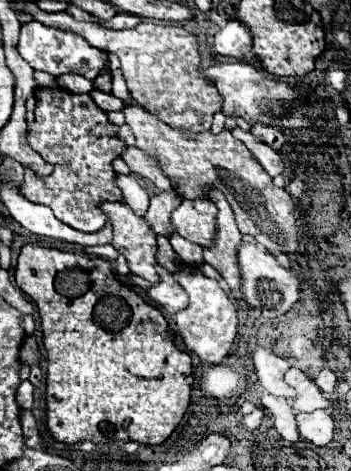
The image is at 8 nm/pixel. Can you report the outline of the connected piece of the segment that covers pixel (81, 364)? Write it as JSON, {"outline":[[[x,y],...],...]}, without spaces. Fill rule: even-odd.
{"outline":[[[24,245],[18,257],[18,265],[16,265],[16,285],[36,303],[38,313],[40,313],[40,323],[42,323],[42,331],[44,331],[44,349],[48,353],[48,381],[46,381],[46,405],[48,405],[48,429],[52,433],[52,437],[56,441],[62,443],[78,443],[78,441],[94,441],[94,443],[106,443],[106,441],[138,441],[138,443],[146,443],[146,445],[160,445],[164,443],[172,431],[178,427],[178,423],[182,421],[188,403],[190,403],[190,393],[192,393],[192,359],[188,353],[180,351],[174,345],[174,333],[168,327],[168,321],[164,319],[164,315],[152,307],[150,303],[146,303],[130,285],[120,283],[114,275],[114,269],[110,267],[110,263],[106,259],[100,257],[88,257],[86,253],[70,253],[70,251],[58,251],[58,249],[50,249],[50,247],[40,247],[40,245]],[[70,267],[82,267],[88,271],[92,283],[90,289],[80,295],[80,297],[64,297],[56,291],[56,275],[70,269]]]}

